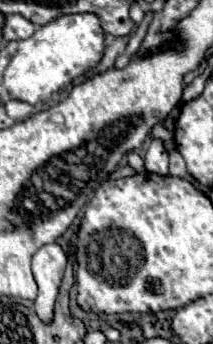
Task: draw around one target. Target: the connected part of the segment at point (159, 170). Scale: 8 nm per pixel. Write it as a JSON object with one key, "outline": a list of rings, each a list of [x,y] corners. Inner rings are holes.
{"outline":[[[161,138],[151,140],[151,144],[147,148],[147,154],[145,154],[145,168],[147,168],[147,172],[167,176],[169,162],[167,162],[167,150],[165,150]]]}

